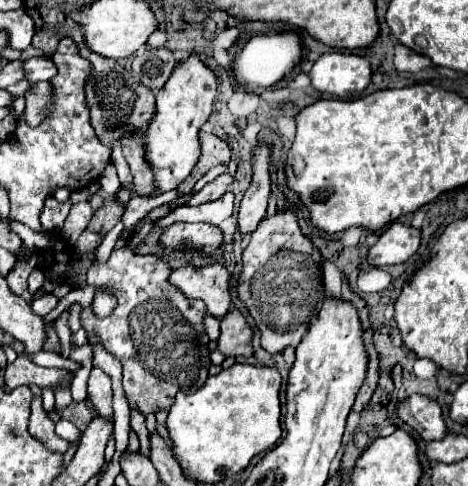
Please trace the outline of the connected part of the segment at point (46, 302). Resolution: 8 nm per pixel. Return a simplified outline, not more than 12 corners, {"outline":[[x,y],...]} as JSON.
{"outline":[[48,295],[34,299],[32,307],[36,313],[46,315],[56,309],[56,295]]}

